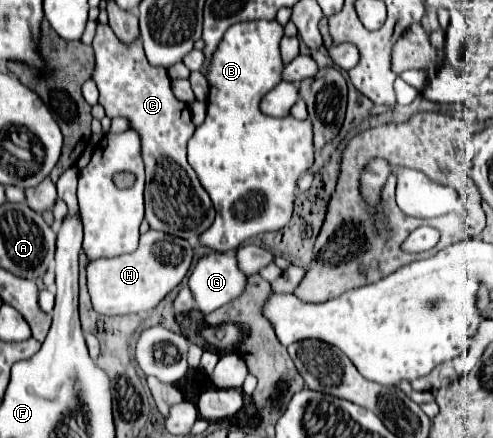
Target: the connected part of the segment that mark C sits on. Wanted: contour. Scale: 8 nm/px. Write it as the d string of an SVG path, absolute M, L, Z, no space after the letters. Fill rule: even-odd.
M99 25L93 49L93 81L99 87L99 103L105 107L109 117L127 117L131 127L137 129L143 139L141 155L147 173L145 219L157 231L197 241L197 237L213 223L215 209L195 171L187 163L187 141L195 133L189 107L175 99L167 71L163 67L149 65L141 41L123 45L109 25Z

